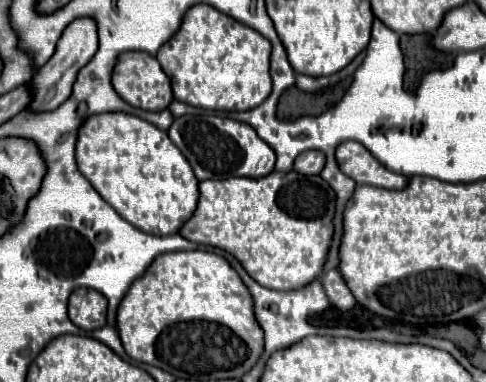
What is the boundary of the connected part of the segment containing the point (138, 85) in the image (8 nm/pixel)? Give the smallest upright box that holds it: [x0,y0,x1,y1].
[112,52,174,112]

